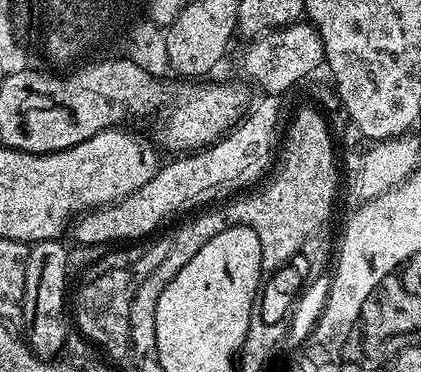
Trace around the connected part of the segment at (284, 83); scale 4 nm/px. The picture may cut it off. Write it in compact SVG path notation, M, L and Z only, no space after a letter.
M309 21L289 23L276 31L268 31L249 40L246 52L242 55L241 78L247 84L259 87L259 92L281 96L282 91L294 87L305 75L310 75L324 63L322 42L318 30Z

